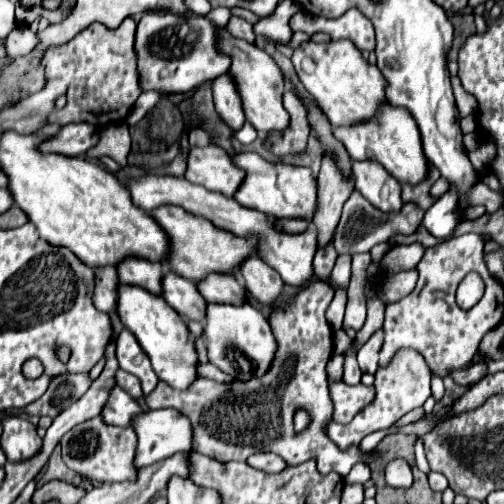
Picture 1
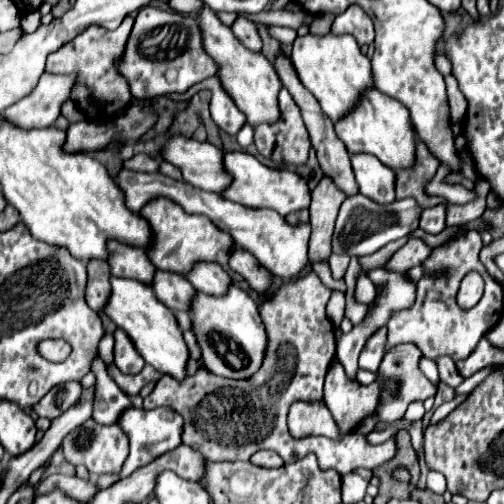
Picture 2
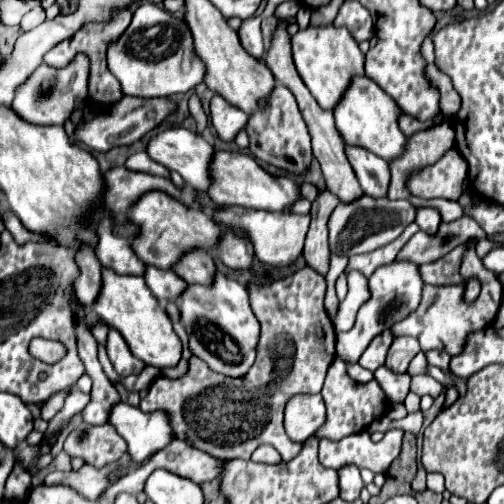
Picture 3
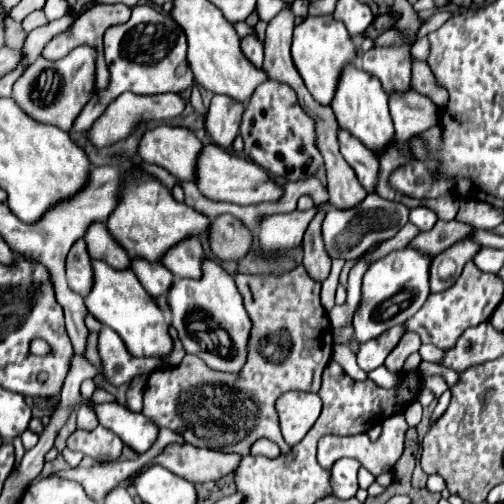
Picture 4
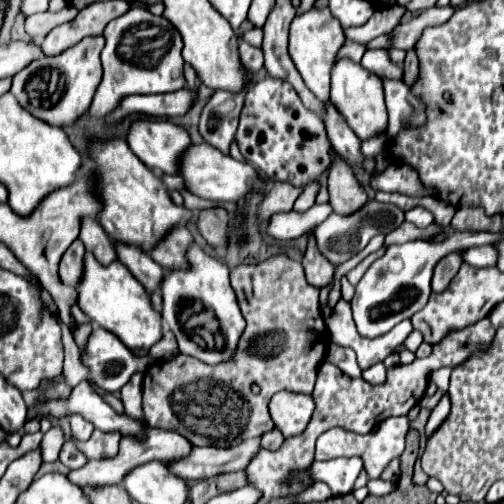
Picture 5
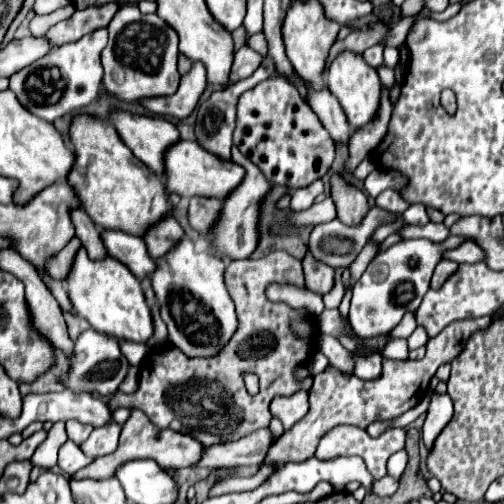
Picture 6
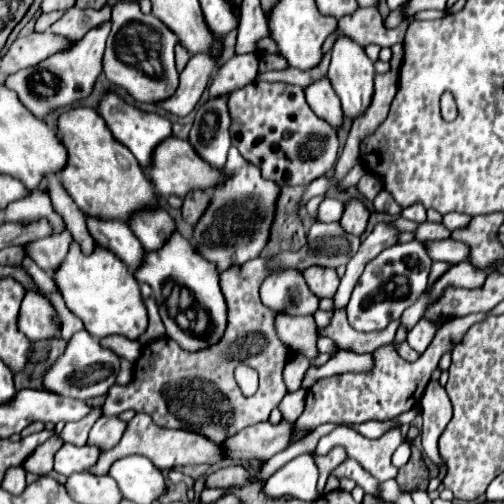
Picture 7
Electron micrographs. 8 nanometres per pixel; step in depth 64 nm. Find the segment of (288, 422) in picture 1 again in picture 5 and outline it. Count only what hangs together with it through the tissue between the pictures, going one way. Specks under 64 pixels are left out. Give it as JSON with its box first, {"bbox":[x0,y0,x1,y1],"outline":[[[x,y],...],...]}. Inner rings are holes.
{"bbox":[144,256,410,478],"outline":[[[272,256],[256,266],[230,270],[230,282],[246,318],[236,364],[208,366],[180,354],[170,362],[152,364],[144,374],[146,424],[180,432],[192,446],[230,448],[274,430],[268,412],[270,398],[280,390],[312,394],[330,342],[318,302],[320,290],[308,284],[300,262],[288,256]],[[252,384],[260,386],[258,394],[252,392]],[[392,416],[392,418],[388,418],[380,424],[376,434],[344,432],[342,428],[328,430],[316,442],[316,460],[326,462],[326,460],[332,460],[332,458],[340,458],[340,456],[358,456],[358,458],[362,458],[368,476],[370,478],[380,478],[384,468],[404,452],[404,438],[406,438],[408,428],[410,428],[410,424],[408,424],[406,416]]]}

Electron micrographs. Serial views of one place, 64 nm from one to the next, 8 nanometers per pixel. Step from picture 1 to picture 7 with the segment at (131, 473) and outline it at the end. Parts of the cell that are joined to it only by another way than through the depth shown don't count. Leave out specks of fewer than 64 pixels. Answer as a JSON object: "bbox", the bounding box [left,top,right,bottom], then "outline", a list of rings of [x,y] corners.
{"bbox":[88,416,126,452],"outline":[[[100,416],[96,420],[96,424],[92,426],[92,430],[90,430],[88,444],[100,448],[102,452],[108,452],[108,450],[112,450],[120,442],[124,428],[126,428],[126,422],[122,422],[118,418]]]}

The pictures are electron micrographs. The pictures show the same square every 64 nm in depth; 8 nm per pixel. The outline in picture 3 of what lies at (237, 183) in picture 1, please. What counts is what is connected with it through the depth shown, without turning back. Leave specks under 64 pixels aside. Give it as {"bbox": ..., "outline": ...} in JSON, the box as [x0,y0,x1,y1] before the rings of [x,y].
{"bbox":[148,128,214,192],"outline":[[[170,128],[158,136],[154,136],[148,144],[148,150],[152,160],[164,164],[168,170],[176,170],[184,182],[192,188],[196,188],[198,192],[208,192],[210,184],[212,184],[212,176],[210,176],[210,166],[212,166],[212,158],[214,158],[214,146],[208,144],[202,136],[186,130],[186,128]]]}

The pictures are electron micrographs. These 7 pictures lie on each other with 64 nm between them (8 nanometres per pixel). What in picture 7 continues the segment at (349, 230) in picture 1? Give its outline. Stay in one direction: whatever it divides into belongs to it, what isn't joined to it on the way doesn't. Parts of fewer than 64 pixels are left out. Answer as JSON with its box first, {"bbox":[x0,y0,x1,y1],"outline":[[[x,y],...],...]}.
{"bbox":[274,222,362,270],"outline":[[[316,222],[310,228],[308,242],[300,252],[282,252],[274,256],[274,266],[294,266],[298,270],[304,270],[308,266],[326,266],[326,268],[338,268],[346,266],[350,258],[358,252],[362,240],[360,236],[354,236],[350,232],[344,232],[344,228],[338,222]]]}

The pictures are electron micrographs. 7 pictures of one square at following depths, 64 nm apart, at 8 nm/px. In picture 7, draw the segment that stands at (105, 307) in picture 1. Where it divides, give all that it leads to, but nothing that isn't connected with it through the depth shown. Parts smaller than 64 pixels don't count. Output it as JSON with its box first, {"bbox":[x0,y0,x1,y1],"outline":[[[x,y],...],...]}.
{"bbox":[24,232,74,274],"outline":[[[62,232],[60,236],[48,236],[48,238],[34,240],[32,244],[26,244],[24,250],[28,252],[30,258],[34,258],[34,262],[42,270],[54,274],[54,270],[64,262],[72,242],[74,242],[72,234],[70,232]]]}

